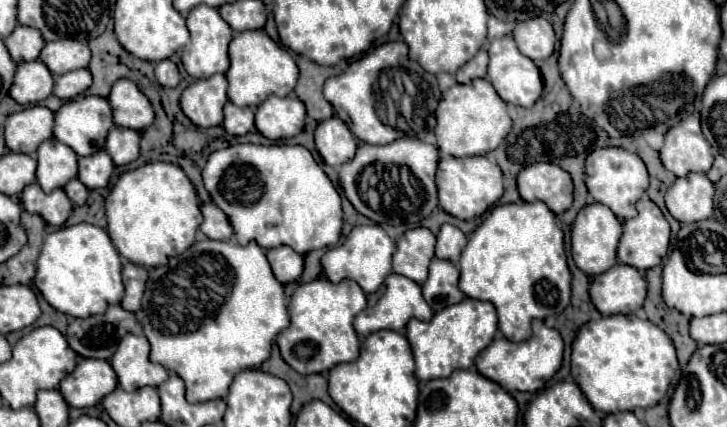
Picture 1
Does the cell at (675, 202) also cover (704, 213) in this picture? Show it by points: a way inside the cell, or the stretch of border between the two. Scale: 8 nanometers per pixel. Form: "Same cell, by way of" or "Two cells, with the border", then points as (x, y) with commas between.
Same cell, by way of (690, 211)

